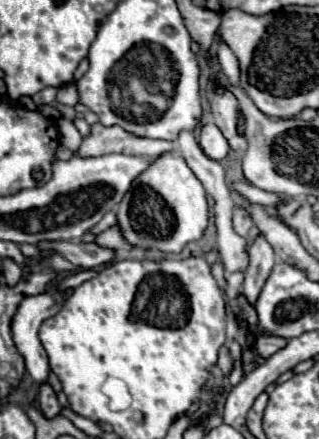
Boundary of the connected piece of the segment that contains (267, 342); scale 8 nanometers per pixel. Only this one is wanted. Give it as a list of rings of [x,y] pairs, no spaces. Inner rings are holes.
[[[260,336],[254,342],[254,350],[258,352],[260,358],[270,358],[274,352],[284,348],[286,342],[288,342],[286,338],[278,338],[278,336]]]

